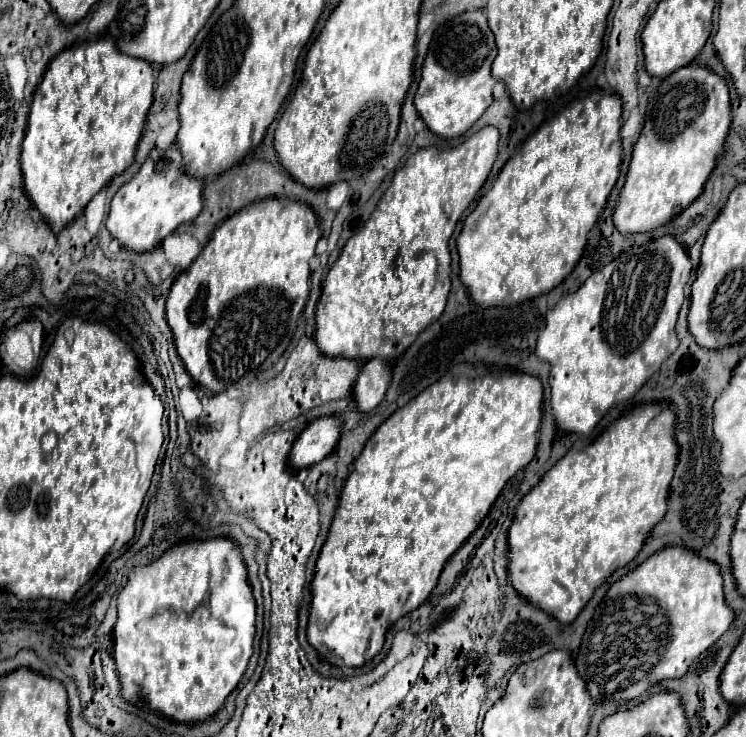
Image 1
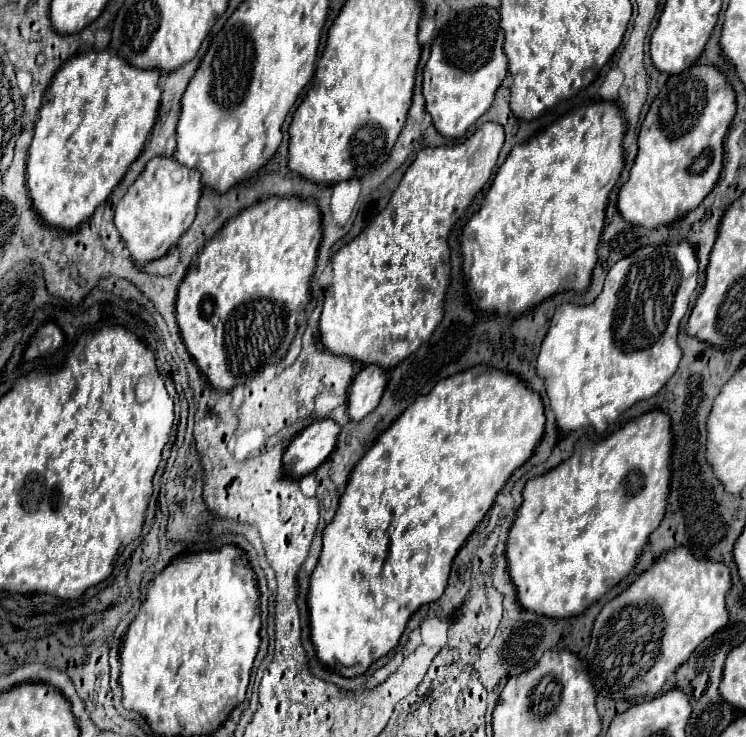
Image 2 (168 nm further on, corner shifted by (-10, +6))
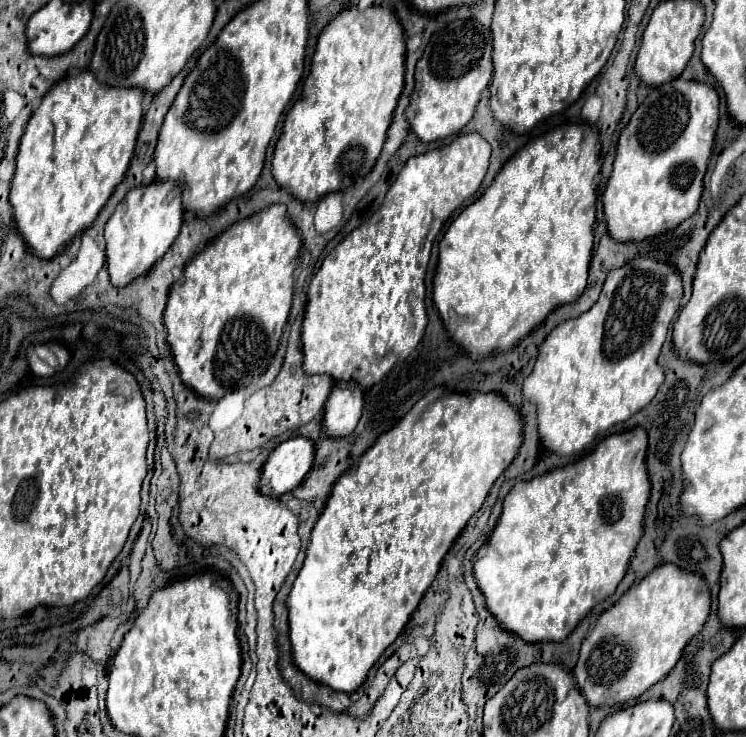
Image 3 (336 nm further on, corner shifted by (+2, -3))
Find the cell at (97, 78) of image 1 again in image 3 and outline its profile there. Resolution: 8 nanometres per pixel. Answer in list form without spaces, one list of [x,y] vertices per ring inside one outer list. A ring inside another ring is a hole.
[[[82,70],[76,76],[66,76],[56,82],[30,116],[16,156],[10,204],[24,242],[38,258],[56,256],[74,236],[82,234],[96,220],[114,188],[122,182],[142,126],[142,96],[144,90],[140,88],[102,86],[90,70]]]

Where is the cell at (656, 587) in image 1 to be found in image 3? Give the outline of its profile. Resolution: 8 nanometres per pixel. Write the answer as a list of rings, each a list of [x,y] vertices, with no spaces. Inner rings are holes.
[[[672,564],[656,566],[646,578],[634,584],[610,610],[606,610],[588,638],[582,642],[580,658],[574,668],[574,678],[590,706],[614,706],[642,696],[650,686],[660,682],[680,660],[686,644],[708,622],[710,586],[700,574],[686,572]]]

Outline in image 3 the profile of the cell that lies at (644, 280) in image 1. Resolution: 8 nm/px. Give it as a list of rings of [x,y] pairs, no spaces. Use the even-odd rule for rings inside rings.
[[[638,258],[612,270],[602,286],[598,302],[574,320],[558,324],[538,348],[534,370],[524,378],[524,398],[538,404],[538,432],[542,444],[560,456],[582,452],[596,436],[618,422],[628,420],[642,410],[664,382],[664,370],[658,366],[658,354],[666,340],[668,326],[682,300],[680,272],[668,262]]]

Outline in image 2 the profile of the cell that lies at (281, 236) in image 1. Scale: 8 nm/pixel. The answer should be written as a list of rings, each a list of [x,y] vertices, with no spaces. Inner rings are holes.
[[[268,197],[226,221],[204,245],[178,289],[176,321],[188,353],[214,389],[230,391],[268,365],[282,361],[296,335],[296,319],[310,299],[310,279],[316,267],[320,239],[320,211],[314,201],[300,197]]]

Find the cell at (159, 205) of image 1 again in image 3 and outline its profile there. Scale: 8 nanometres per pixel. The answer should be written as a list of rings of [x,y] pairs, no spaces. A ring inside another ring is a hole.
[[[154,180],[152,184],[142,184],[128,190],[104,228],[110,282],[114,286],[126,286],[134,278],[146,274],[178,238],[182,216],[182,188],[174,180]]]

